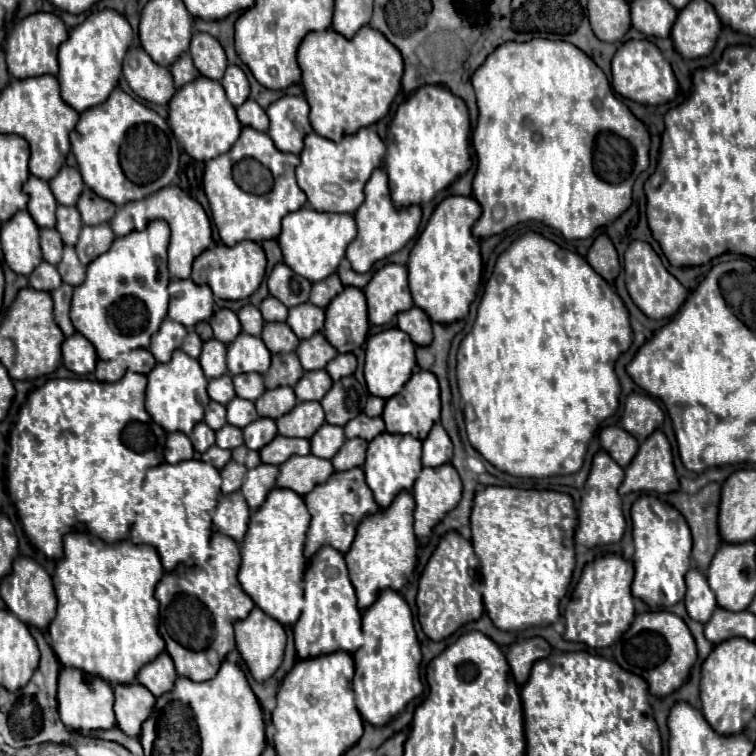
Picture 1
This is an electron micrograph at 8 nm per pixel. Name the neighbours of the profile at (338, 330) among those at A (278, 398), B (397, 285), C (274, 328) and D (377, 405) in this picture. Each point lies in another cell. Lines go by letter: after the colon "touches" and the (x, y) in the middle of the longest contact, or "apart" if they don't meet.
A: apart
B: touches (366, 306)
C: apart
D: apart

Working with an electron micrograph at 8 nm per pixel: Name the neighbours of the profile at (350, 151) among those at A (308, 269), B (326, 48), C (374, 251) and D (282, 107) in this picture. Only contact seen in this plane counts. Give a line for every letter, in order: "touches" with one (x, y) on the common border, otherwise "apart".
A: touches (329, 210)
B: touches (342, 135)
C: touches (364, 189)
D: touches (303, 142)

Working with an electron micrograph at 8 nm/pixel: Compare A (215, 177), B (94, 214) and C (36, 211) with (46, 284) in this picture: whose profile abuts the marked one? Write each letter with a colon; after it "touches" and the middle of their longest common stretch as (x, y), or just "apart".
A: apart
B: apart
C: apart

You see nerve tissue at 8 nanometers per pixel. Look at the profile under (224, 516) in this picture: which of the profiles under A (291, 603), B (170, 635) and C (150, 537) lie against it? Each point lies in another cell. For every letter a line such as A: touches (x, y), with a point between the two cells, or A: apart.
A: touches (246, 528)
B: touches (227, 535)
C: touches (213, 512)

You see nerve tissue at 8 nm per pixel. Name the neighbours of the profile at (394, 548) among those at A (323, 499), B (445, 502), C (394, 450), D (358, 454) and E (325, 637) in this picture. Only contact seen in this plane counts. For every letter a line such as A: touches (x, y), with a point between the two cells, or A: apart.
A: touches (357, 526)
B: touches (413, 518)
C: touches (395, 496)
D: apart
E: touches (351, 583)

